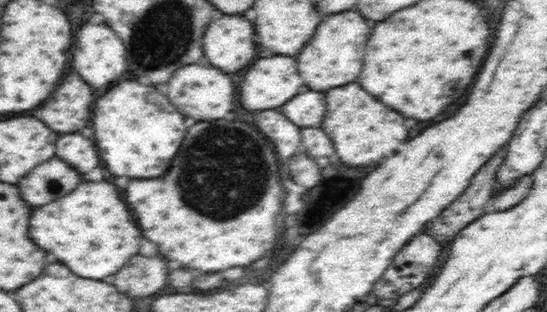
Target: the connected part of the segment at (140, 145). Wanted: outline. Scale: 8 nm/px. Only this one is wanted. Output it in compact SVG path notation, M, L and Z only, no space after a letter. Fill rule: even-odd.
M135 79L117 83L95 101L93 129L95 145L105 167L113 175L127 175L131 179L151 179L163 175L187 133L185 117L177 111L177 107L171 105L157 87L141 85Z

